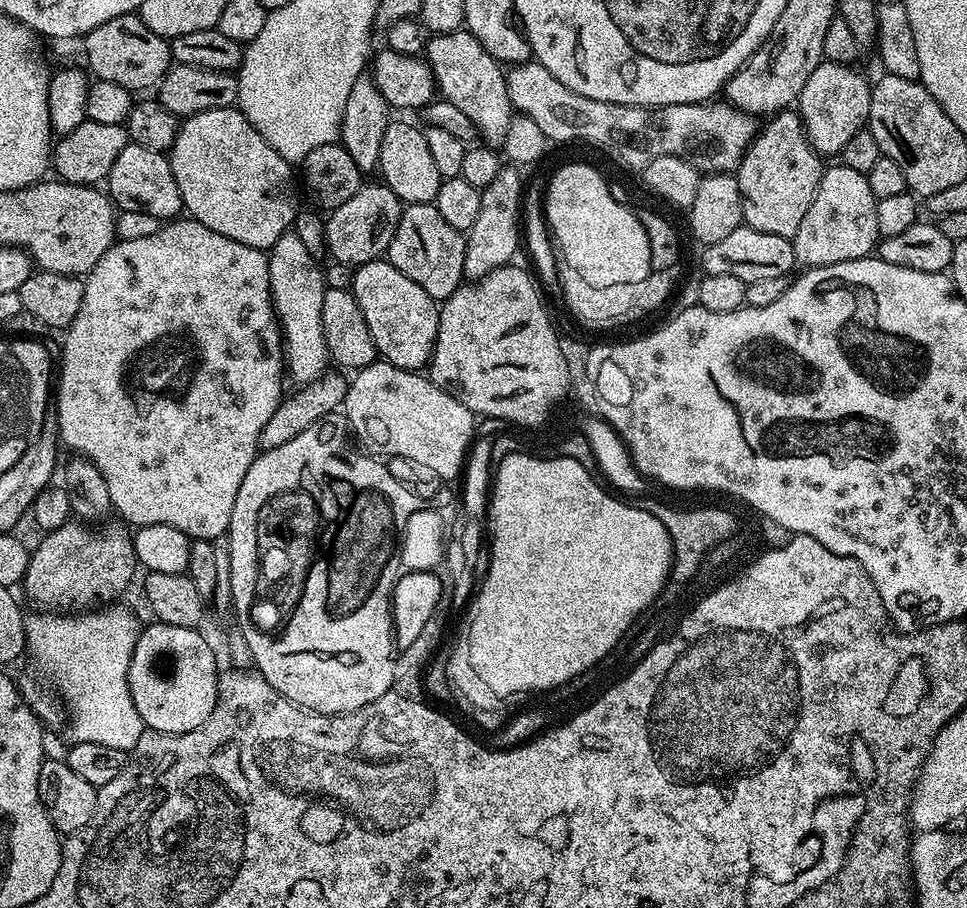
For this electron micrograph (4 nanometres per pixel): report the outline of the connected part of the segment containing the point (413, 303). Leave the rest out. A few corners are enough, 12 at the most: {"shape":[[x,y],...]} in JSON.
{"shape":[[386,258],[359,265],[350,290],[377,353],[427,369],[437,301]]}

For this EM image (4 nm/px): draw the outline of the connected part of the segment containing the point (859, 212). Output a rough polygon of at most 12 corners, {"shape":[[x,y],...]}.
{"shape":[[825,167],[798,234],[797,265],[873,255],[881,239],[867,175]]}

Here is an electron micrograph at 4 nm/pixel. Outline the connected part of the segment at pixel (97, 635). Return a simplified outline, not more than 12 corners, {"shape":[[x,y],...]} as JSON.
{"shape":[[120,606],[39,611],[26,652],[72,711],[68,740],[128,752],[146,731]]}

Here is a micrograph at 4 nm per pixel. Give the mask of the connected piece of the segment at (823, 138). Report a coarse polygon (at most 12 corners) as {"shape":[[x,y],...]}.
{"shape":[[824,60],[798,115],[812,149],[839,157],[867,125],[872,84]]}

